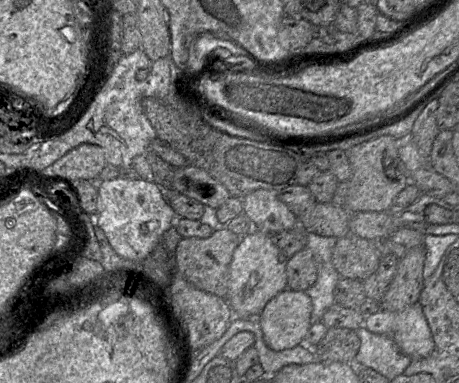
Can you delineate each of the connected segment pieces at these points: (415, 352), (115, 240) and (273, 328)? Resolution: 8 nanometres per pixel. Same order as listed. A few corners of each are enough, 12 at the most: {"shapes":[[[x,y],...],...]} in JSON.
{"shapes":[[[419,303],[365,317],[372,333],[392,337],[412,359],[436,346]],[[154,181],[94,182],[93,216],[119,256],[143,261],[176,221]],[[284,289],[256,317],[273,351],[305,343],[312,301]]]}

